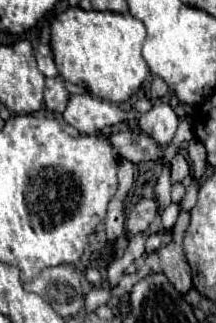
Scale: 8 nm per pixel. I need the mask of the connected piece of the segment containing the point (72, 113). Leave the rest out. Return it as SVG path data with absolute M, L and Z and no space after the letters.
M69 94L67 108L63 112L63 120L83 134L99 132L127 118L133 118L133 114L121 110L111 102L101 102L91 94Z

